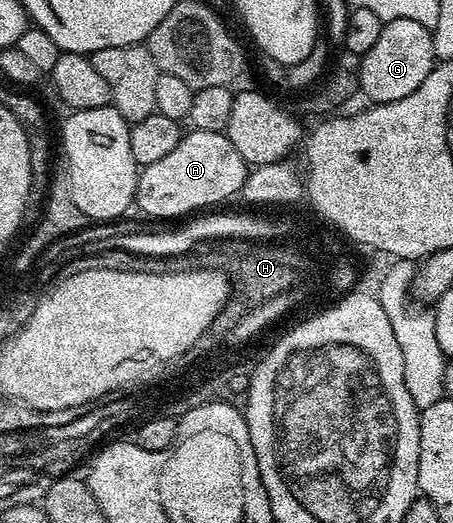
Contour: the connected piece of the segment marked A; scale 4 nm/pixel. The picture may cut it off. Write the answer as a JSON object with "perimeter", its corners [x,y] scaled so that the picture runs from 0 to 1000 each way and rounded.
{"perimeter":[[[419,249],[404,258],[389,287],[375,289],[347,310],[320,315],[307,327],[300,398],[322,417],[373,423],[382,423],[384,413],[411,417],[439,402],[497,392],[490,390],[497,382],[523,377],[543,346],[545,327],[543,306],[530,302],[530,287],[512,279],[497,252]]]}

